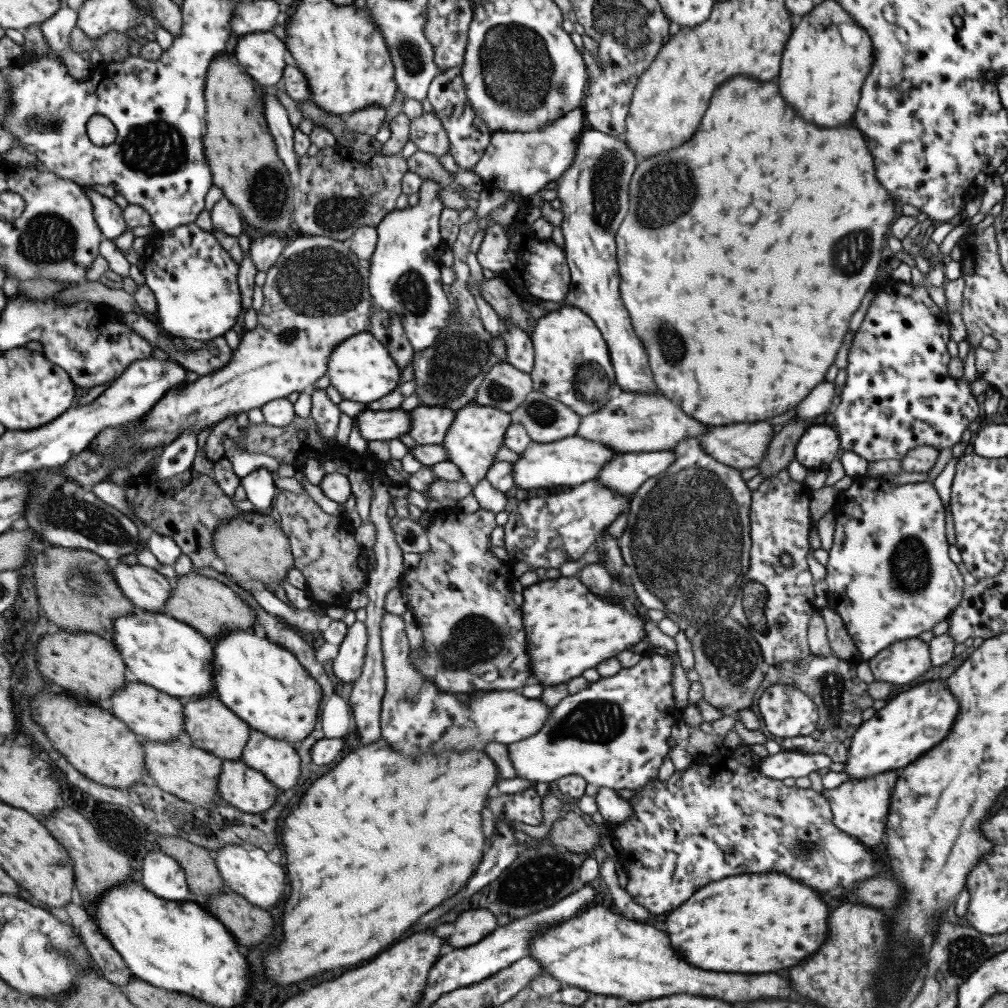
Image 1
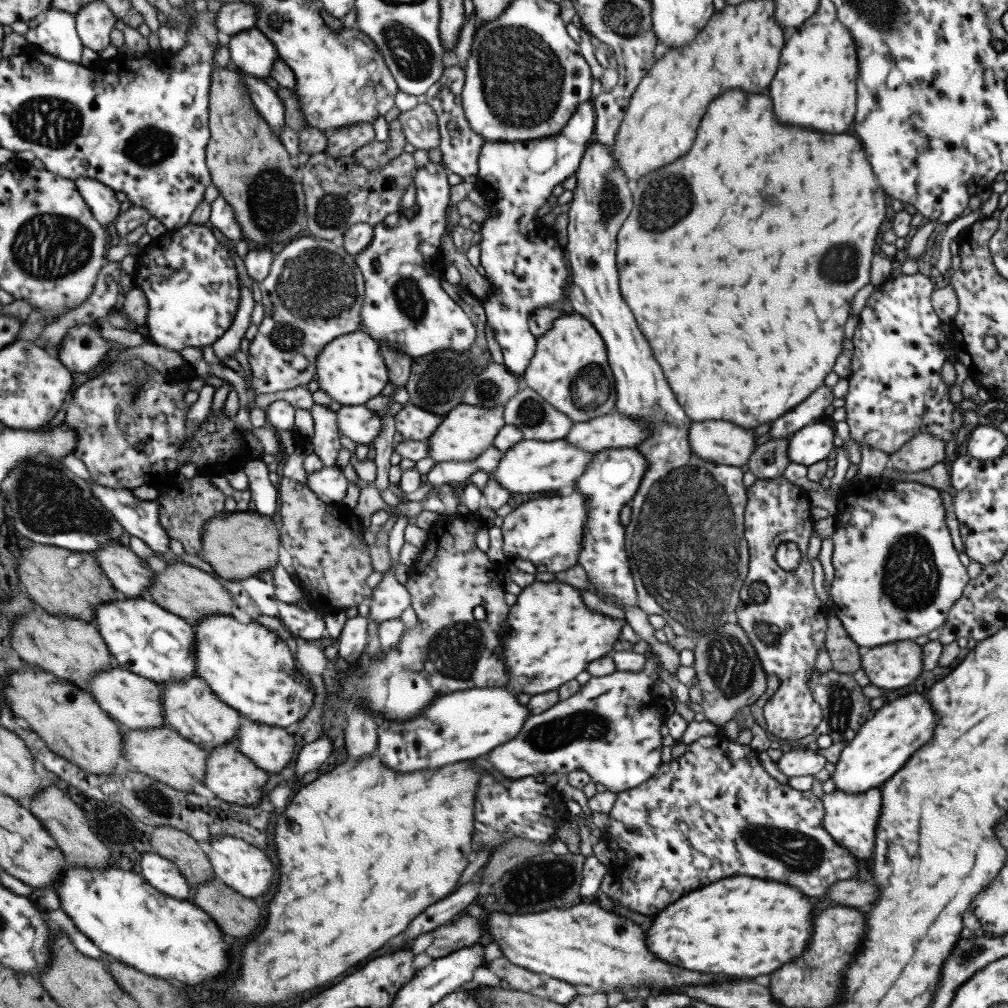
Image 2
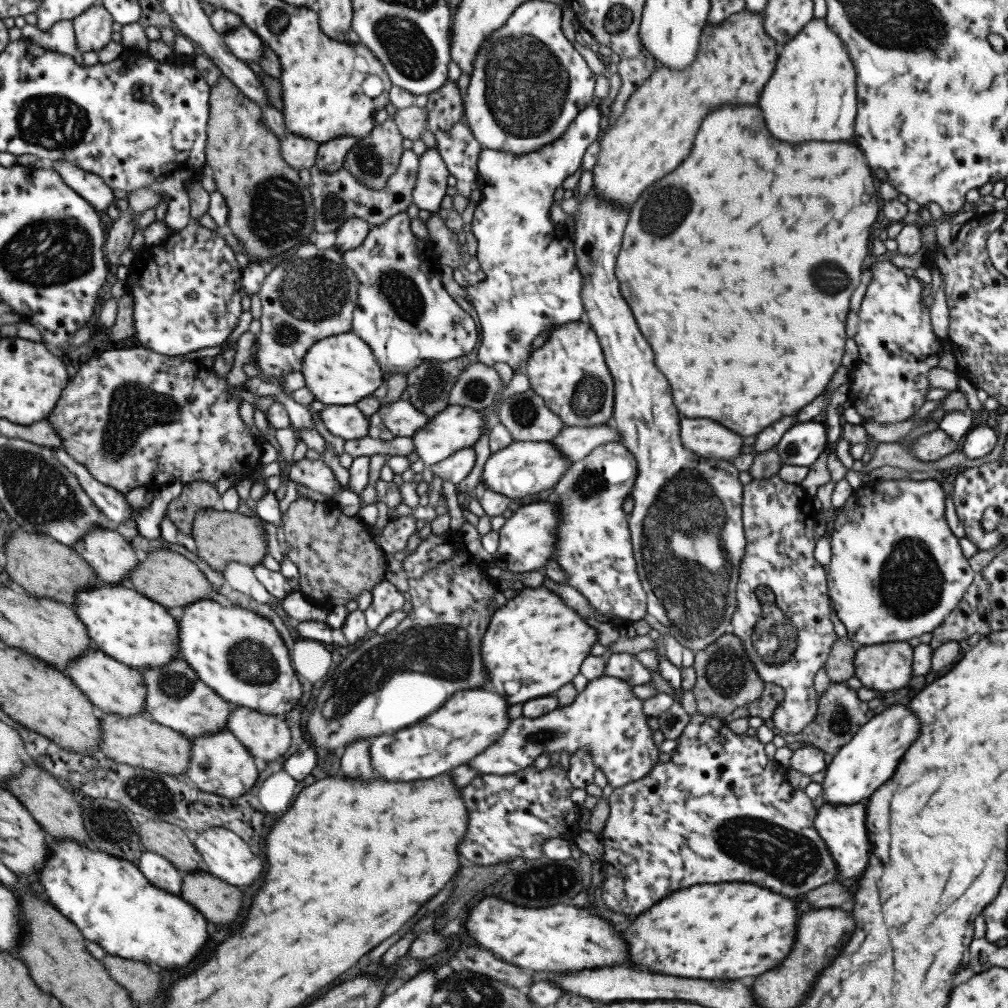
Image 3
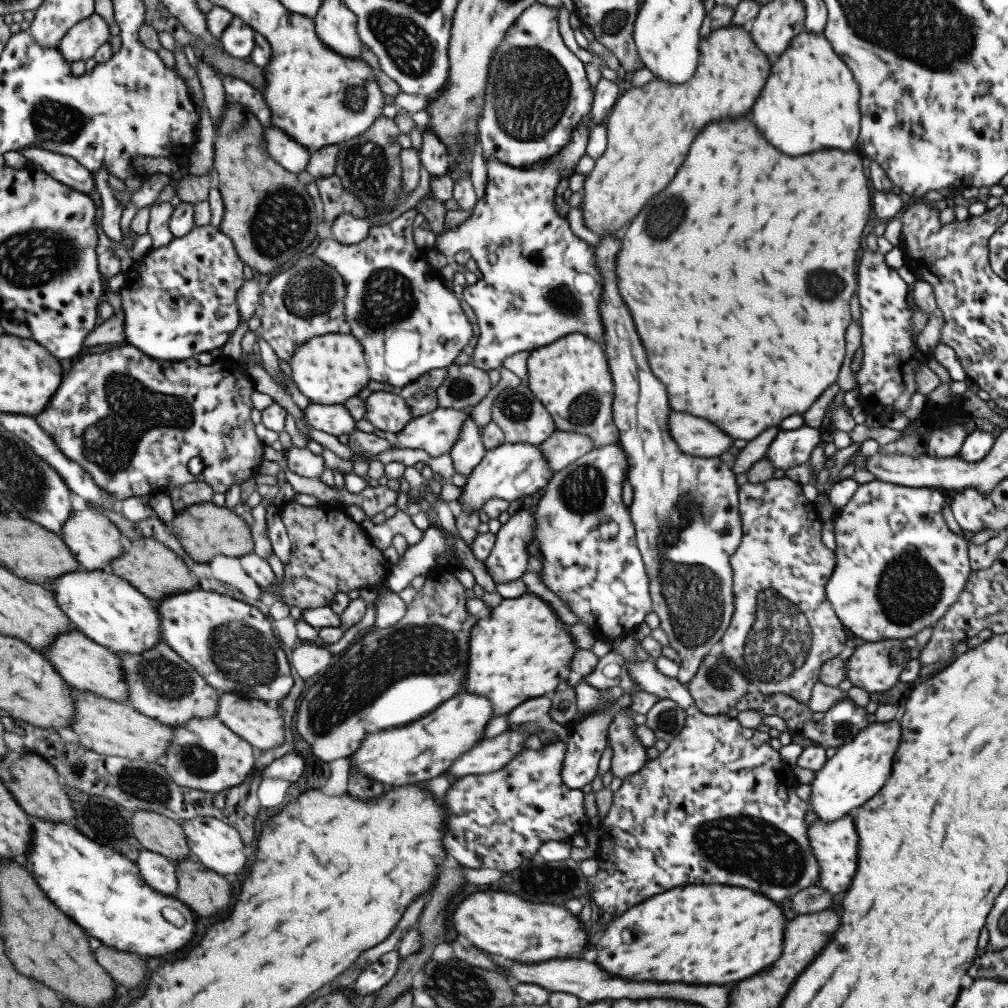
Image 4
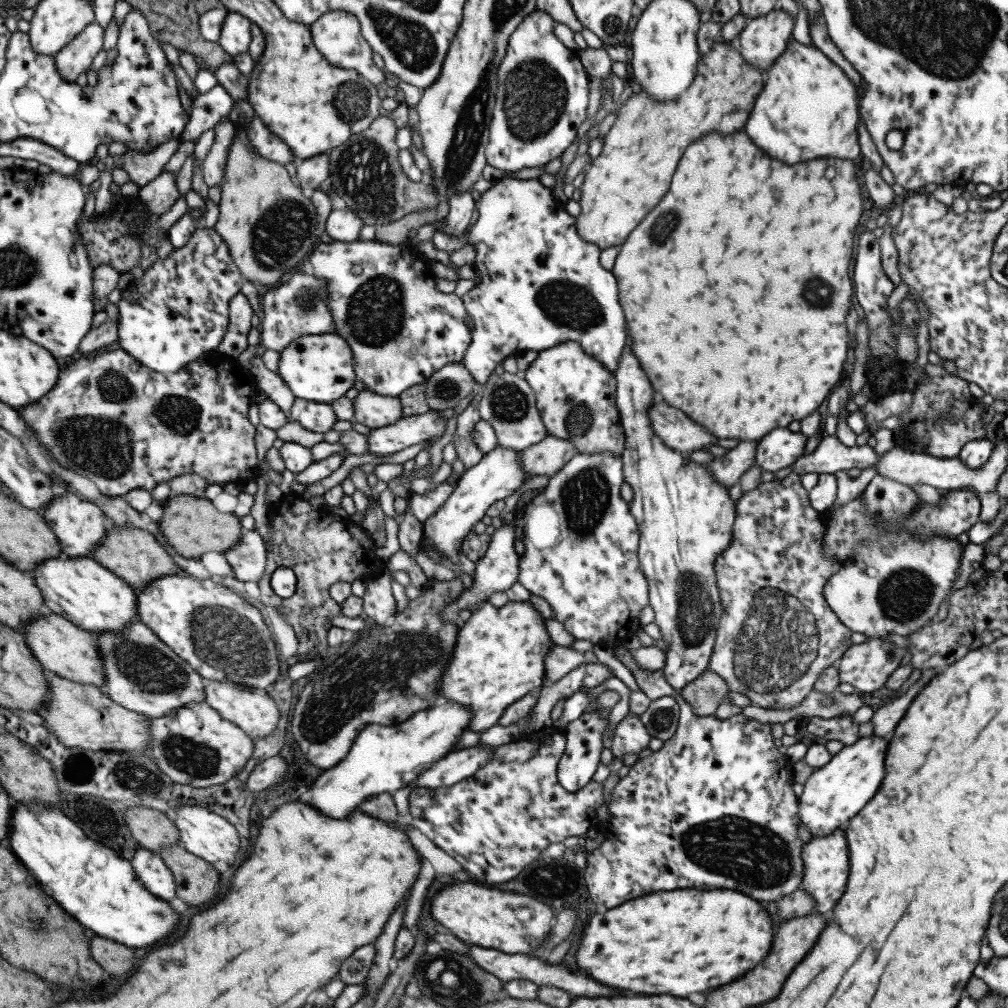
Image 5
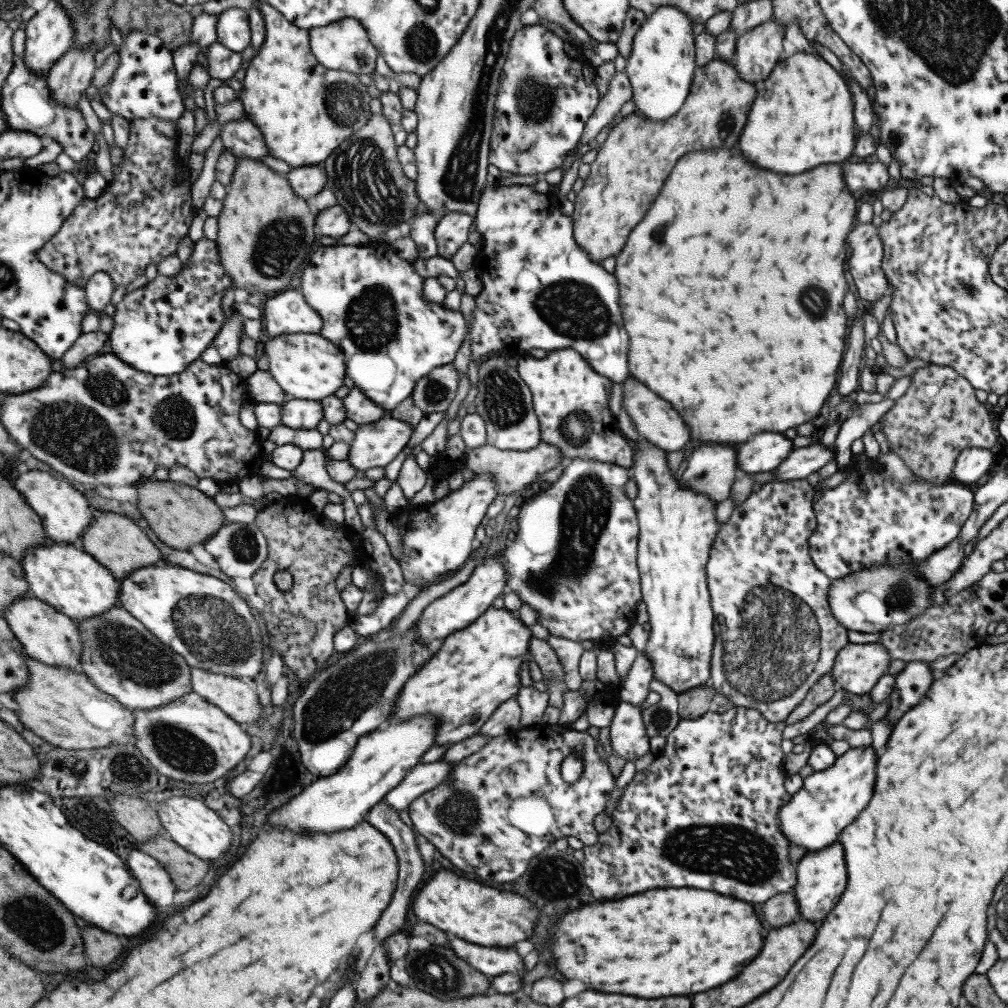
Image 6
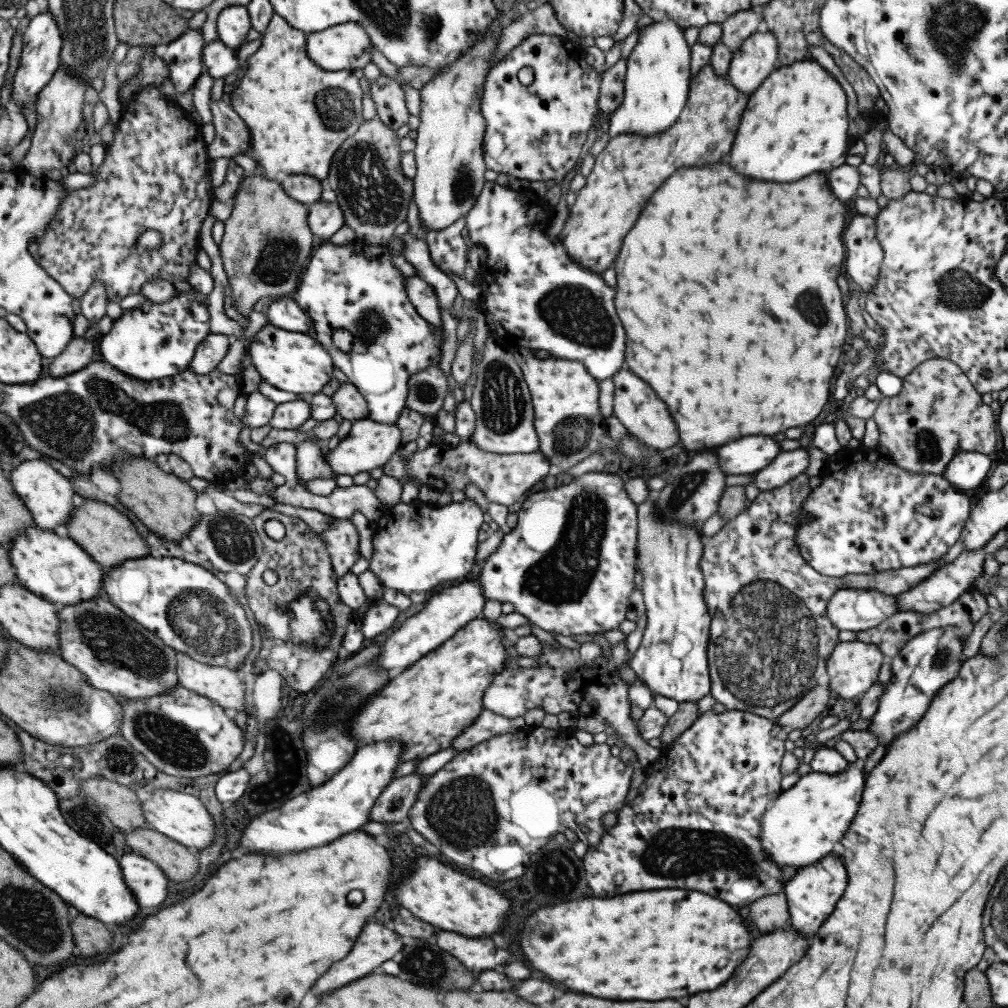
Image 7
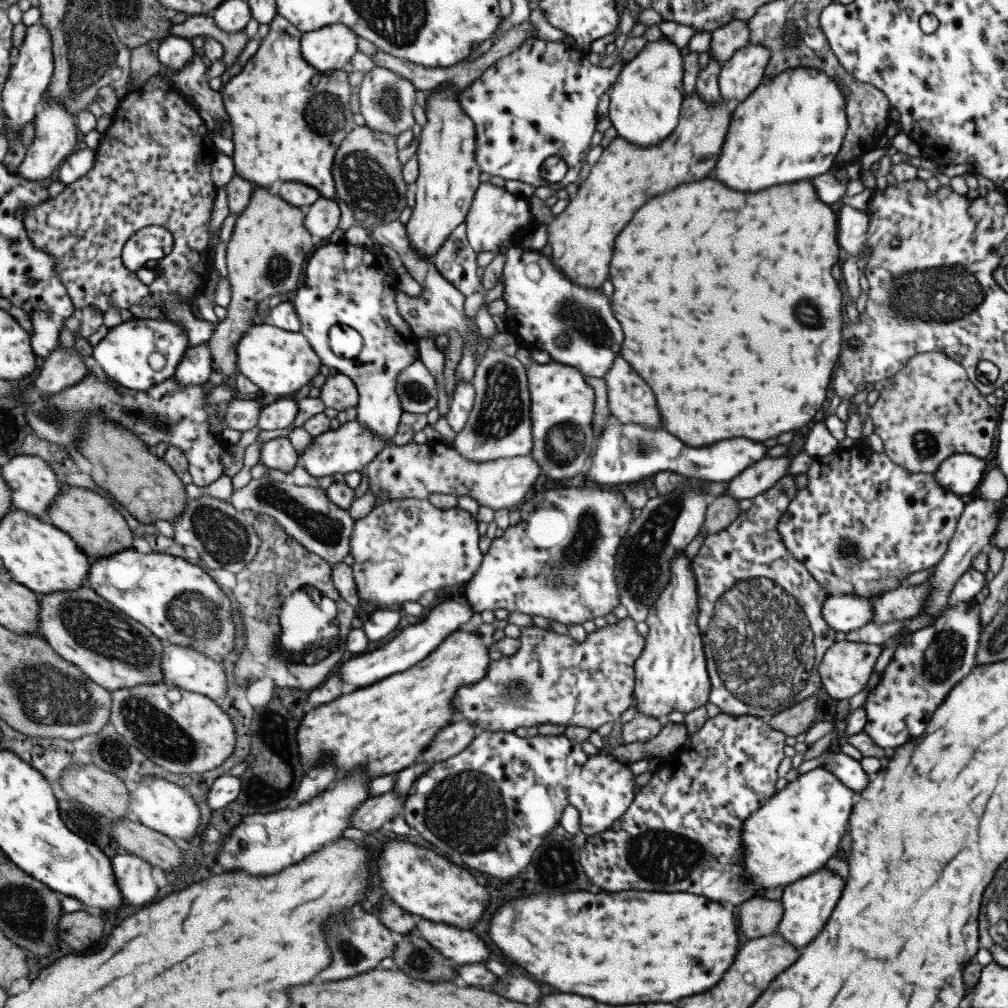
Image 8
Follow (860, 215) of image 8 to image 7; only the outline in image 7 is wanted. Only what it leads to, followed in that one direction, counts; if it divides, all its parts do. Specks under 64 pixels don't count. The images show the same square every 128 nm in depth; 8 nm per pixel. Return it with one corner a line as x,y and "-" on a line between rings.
857,213
844,228
846,273
861,290
876,286
884,251
876,240
875,219

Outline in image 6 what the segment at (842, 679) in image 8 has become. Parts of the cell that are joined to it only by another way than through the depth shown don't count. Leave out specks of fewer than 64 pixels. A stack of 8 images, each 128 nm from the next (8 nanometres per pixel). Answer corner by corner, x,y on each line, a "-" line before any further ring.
880,642
855,644
848,643
835,658
832,678
839,688
855,695
870,693
880,678
887,673
892,657
885,646

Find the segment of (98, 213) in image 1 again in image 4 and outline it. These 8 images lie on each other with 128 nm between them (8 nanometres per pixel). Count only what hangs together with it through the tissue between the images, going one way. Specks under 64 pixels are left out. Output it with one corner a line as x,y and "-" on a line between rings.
27,146
19,152
32,161
34,165
42,166
43,171
58,182
84,194
90,195
91,192
94,192
95,178
85,166
82,166
74,158
33,146

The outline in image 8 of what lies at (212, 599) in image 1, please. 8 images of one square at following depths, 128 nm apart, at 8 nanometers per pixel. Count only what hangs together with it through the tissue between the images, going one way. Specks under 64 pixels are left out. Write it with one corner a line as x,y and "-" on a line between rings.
64,486
51,504
47,520
68,534
92,562
133,546
133,532
125,518
107,498
89,488

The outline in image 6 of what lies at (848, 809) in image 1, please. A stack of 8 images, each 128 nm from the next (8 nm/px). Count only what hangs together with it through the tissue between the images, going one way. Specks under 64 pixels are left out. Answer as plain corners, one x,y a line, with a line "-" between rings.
836,841
822,850
805,853
798,862
798,866
795,867
797,883
792,891
799,904
800,918
818,924
837,905
842,893
848,887
848,870
844,853
843,846

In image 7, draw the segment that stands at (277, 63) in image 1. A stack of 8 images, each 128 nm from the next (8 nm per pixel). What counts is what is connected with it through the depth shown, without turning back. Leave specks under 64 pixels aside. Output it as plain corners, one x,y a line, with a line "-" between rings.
231,5
223,8
217,18
217,33
226,46
241,46
252,28
246,6

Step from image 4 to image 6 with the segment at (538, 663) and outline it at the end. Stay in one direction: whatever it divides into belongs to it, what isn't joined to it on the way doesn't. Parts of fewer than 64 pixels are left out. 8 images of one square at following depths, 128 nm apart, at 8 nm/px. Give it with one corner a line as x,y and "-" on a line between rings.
490,605
466,628
448,635
438,647
437,654
433,654
433,657
429,658
429,661
408,679
396,699
394,715
392,719
388,719
388,722
411,721
416,716
432,716
439,724
434,746
455,745
465,738
471,738
479,732
500,705
515,699
518,695
520,683
525,682
521,681
523,677
520,677
524,675
519,675
520,665
525,667
533,658
529,649
531,638
533,636
530,633
530,627
519,617
514,616
508,609
499,609

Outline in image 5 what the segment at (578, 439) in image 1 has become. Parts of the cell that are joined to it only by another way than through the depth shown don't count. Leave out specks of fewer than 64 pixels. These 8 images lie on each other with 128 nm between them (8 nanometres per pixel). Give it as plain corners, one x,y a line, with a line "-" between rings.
498,445
484,454
481,461
476,463
476,466
466,469
464,475
457,480
458,483
444,505
426,519
425,523
422,523
422,540
426,537
426,540
433,543
434,548
440,554
456,561
456,553
458,550
461,551
464,536
472,531
475,523
482,520
482,517
487,514
488,508
494,502
512,496
530,477
528,474
524,474
519,451
505,449

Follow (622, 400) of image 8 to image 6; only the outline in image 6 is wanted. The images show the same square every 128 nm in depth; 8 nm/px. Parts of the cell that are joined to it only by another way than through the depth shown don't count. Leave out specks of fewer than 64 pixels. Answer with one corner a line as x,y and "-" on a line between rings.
629,376
624,382
623,406
630,415
636,430
642,434
643,438
649,440
660,450
676,452
683,450
684,446
693,438
690,438
688,426
684,426
684,420
680,418
680,414
676,410
672,410
672,406
664,400
660,400
650,388
646,388
642,381

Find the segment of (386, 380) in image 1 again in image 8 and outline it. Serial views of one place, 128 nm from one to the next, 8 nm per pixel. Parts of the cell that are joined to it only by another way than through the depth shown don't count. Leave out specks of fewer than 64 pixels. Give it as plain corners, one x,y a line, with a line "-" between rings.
270,322
252,325
236,345
237,373
248,377
260,391
275,394
281,398
290,397
302,386
308,386
316,374
324,372
322,359
308,344
304,334
281,330

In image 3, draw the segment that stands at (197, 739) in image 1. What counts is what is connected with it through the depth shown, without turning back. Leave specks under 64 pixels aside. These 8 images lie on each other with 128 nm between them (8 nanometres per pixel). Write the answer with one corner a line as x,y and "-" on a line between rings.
173,658
166,666
140,670
146,686
144,714
152,721
182,733
185,737
200,737
227,728
230,703
212,688
204,685
192,667
183,658

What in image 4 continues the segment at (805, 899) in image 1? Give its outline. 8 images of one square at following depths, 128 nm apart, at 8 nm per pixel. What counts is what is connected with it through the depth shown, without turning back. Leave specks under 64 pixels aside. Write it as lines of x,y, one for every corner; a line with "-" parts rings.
686,885
655,894
626,910
606,925
604,937
590,949
598,952
596,962
602,968
628,980
726,984
750,978
780,958
784,924
784,910
752,890

